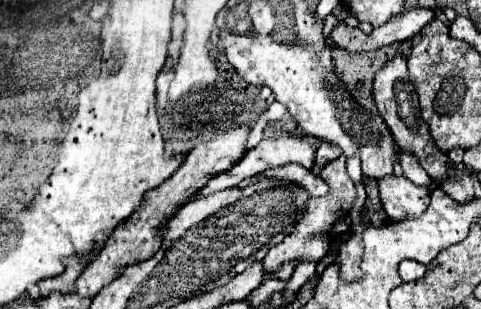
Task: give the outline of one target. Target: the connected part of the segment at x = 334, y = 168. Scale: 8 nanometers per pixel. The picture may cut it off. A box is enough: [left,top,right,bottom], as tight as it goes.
[262,155,356,271]

